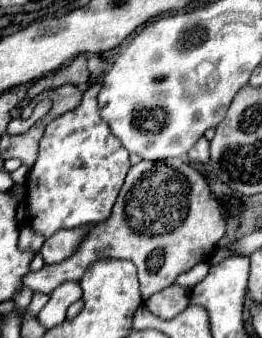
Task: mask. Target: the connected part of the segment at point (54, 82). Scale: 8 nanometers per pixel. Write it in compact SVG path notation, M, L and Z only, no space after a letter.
M78 55L70 65L62 67L60 71L56 71L52 75L42 77L42 91L56 89L56 87L62 87L66 83L70 83L70 85L84 85L86 87L88 79L90 79L90 73L88 73L88 67L86 67L86 57Z

